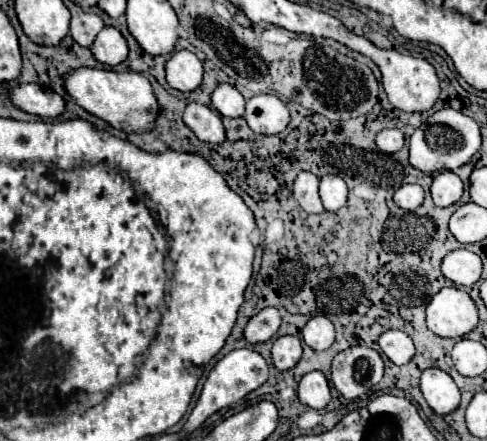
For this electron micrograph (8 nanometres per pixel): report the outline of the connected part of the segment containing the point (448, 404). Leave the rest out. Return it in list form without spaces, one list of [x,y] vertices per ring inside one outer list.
[[[426,369],[420,377],[420,391],[438,415],[452,413],[460,403],[460,391],[454,379],[442,369]]]

